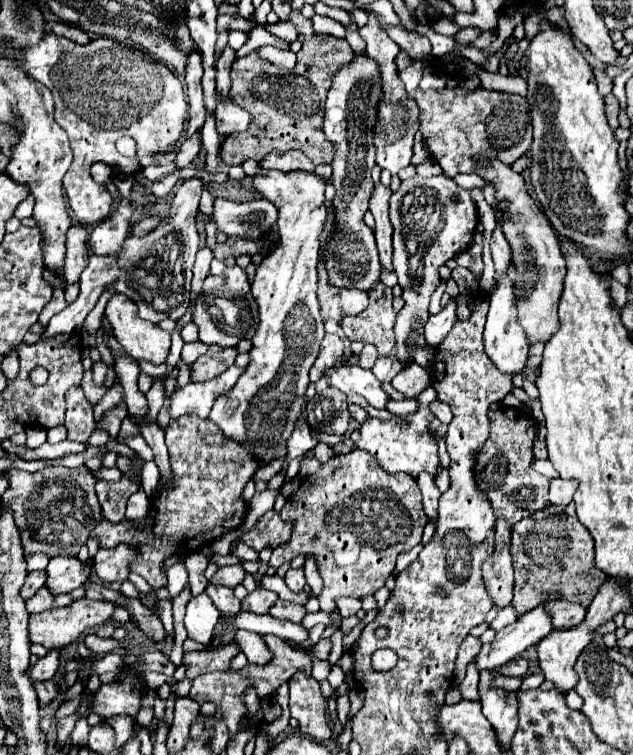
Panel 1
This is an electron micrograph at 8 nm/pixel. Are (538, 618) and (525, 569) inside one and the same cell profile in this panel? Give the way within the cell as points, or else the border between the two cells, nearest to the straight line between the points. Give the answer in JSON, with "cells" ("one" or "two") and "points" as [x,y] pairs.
{"cells":"two","points":[[519,617],[521,615],[524,615],[526,612],[533,610],[536,606],[538,606],[538,604],[540,604],[540,602],[547,601]]}

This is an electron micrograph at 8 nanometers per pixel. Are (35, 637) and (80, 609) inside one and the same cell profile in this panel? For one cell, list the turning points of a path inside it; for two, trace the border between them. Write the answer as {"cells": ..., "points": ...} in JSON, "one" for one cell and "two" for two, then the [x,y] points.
{"cells":"one","points":[[59,628]]}

